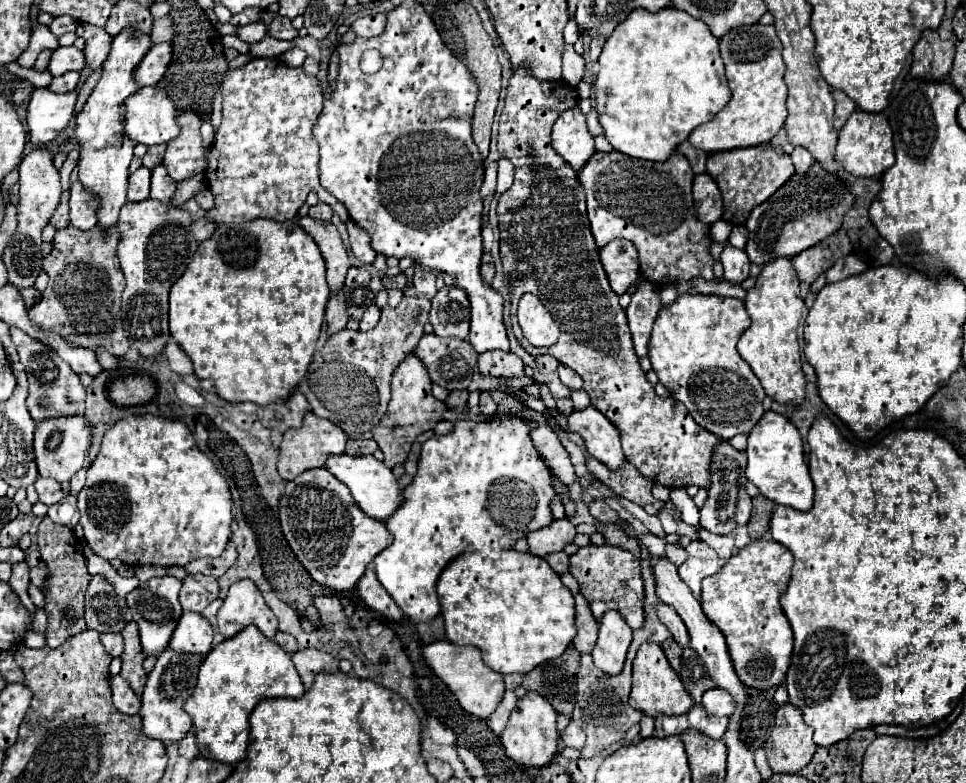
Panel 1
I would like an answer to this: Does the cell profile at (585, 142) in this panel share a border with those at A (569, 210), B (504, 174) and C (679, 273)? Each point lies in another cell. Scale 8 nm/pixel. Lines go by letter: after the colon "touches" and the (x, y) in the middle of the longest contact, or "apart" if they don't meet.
A: touches (553, 147)
B: apart
C: touches (586, 163)

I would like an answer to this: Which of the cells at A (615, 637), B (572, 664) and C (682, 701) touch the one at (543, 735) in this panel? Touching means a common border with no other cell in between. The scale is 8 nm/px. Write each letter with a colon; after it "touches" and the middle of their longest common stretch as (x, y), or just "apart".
A: apart
B: touches (545, 699)
C: apart

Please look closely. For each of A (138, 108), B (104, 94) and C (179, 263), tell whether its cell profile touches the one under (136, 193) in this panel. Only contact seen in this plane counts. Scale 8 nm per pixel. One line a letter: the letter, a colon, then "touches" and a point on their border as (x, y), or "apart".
A: apart
B: touches (126, 187)
C: touches (138, 201)

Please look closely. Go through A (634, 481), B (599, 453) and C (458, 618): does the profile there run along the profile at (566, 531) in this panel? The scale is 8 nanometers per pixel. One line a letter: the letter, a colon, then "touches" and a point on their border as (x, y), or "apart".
A: apart
B: apart
C: touches (535, 555)

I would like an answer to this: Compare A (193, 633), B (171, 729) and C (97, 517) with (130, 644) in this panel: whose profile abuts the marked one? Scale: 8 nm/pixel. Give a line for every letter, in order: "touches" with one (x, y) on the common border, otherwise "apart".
A: apart
B: touches (144, 685)
C: apart

